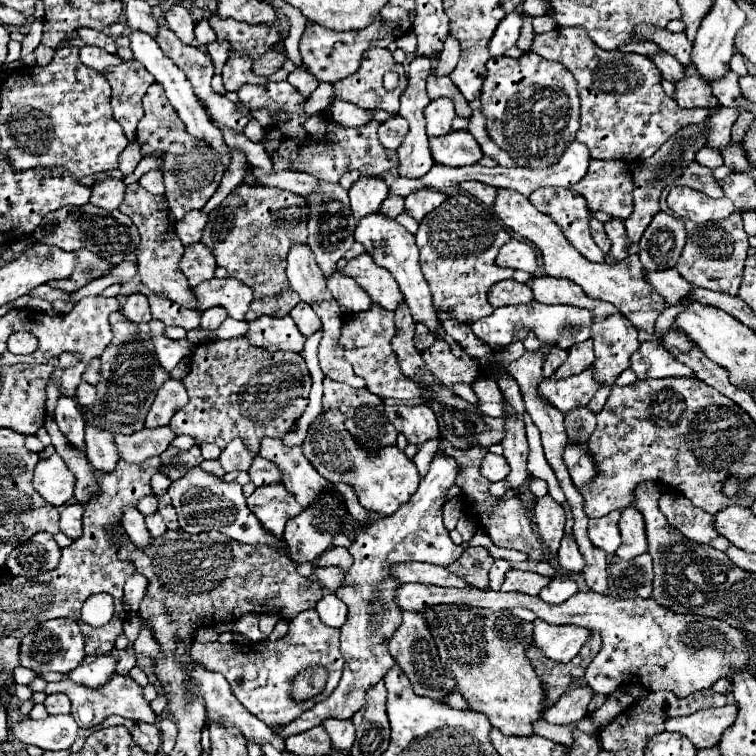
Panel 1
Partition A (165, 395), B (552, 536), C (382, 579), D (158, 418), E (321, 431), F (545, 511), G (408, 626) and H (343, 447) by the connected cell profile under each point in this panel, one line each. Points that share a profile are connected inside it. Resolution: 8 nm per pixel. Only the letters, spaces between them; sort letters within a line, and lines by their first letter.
A D
B F
C
E H
G

